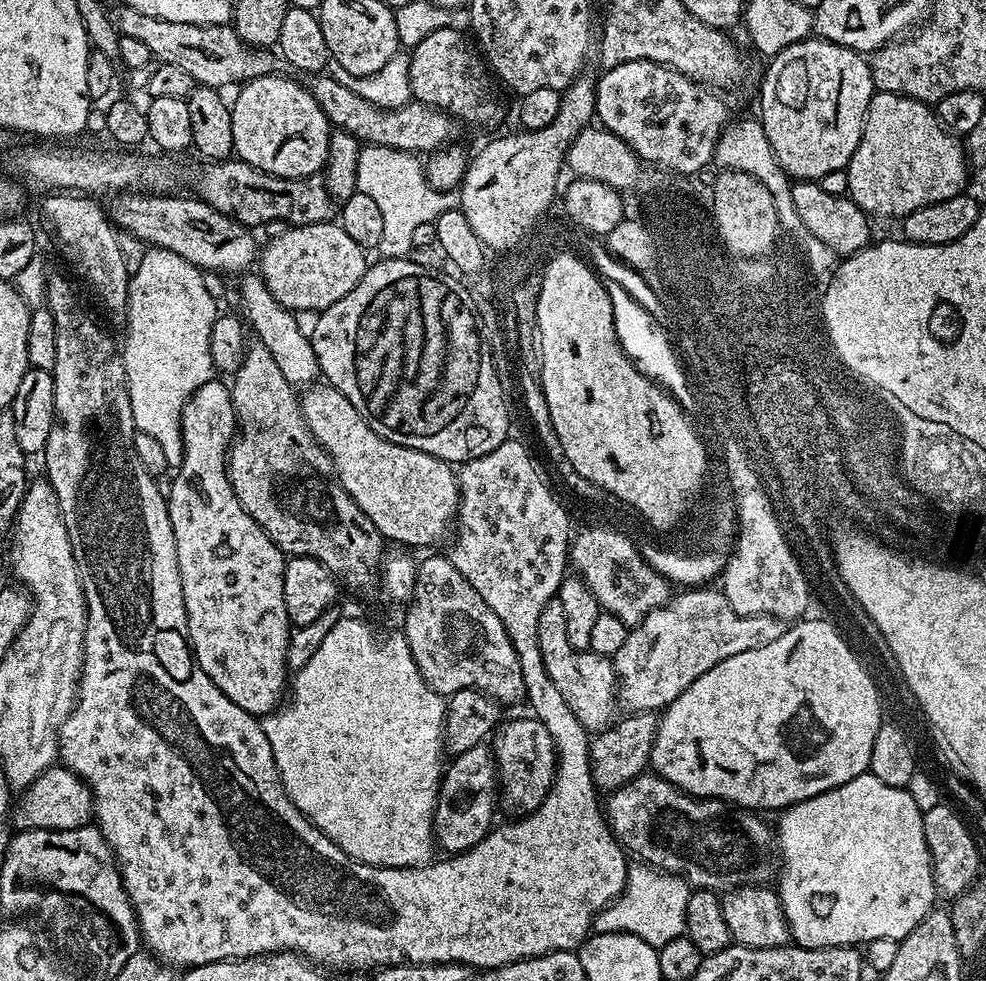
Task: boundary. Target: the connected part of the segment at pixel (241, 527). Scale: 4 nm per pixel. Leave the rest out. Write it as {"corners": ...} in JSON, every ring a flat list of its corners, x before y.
{"corners":[[219,379,206,381,184,403,181,411,184,457,180,467,175,469,173,476,176,477,172,480,172,489,167,489,166,499,178,550,178,570,188,615,188,638,196,663,211,678,214,686,230,698,230,702,242,706,242,710,254,717,263,718,276,711,290,676,286,662,290,621,282,594,286,556,264,533,262,526,246,514,228,481,228,450,237,430,236,415,229,385]]}

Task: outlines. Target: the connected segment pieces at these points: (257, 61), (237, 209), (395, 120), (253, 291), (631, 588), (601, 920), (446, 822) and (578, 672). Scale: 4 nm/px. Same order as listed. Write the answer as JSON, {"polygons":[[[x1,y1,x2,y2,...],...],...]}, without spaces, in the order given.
{"polygons":[[[126,2,112,8,108,18,120,36,143,42,150,49,153,61,186,70,193,82,206,88,224,90,227,84,240,86,254,78,293,71,292,64,272,48,251,48,240,40,235,27,227,24,166,22,166,18,150,18,150,14,142,14]],[[239,158,208,162,203,166,205,168,196,176,195,195,199,199,206,201,210,206,214,206,214,210,226,214,231,220,236,220,239,224,265,226,270,222,280,220,285,226,291,226,322,223,333,219,334,210,332,214,332,205,334,205,334,199,331,193,328,192,327,182,323,175,317,174,306,178,282,178,281,176,258,170]],[[327,71,302,72,298,79,314,98,314,102,322,106,322,114,326,114,333,129,348,132,365,145,392,147,413,154,431,154,437,148,447,145,451,141,448,139,456,132,457,121,440,108,419,102,409,102,397,108,380,108,374,102,366,102,366,98,354,94,350,86,342,86,335,75,328,75]],[[254,272,245,273,240,286,240,298,244,302,243,319,247,327,256,335,255,339,266,350,270,350,274,362,278,362,278,370,282,370,282,378,294,386,308,386,317,379,320,367,312,349,310,337,298,330,296,312,283,308,269,292,261,275]],[[588,528,575,533,570,544,570,564,575,575,592,591,601,609,617,616,623,624,641,624,655,608,663,608,670,599,670,584,644,560,643,551,628,536,612,528]],[[636,862,629,867,628,877,624,883,624,892,608,907,603,908,594,918,592,932,625,932,650,942,650,946,659,950,666,942,686,932,686,902,690,885,682,876,661,872,649,864]],[[487,743,474,746,470,750,462,750,462,754,452,756,440,777,440,790,436,794,436,809,432,812,432,830,434,840,440,844,448,854,464,852,473,848,494,827,492,815,498,812,498,777,496,774,496,758,492,755,491,747]],[[557,598,546,602,546,607,542,609,542,615,538,618,538,646,542,650,542,662,546,662,546,671,550,673,550,678,554,678,554,686,562,690,566,697,566,703,570,705,570,710,582,722,589,734,605,732,618,720,616,708,618,709,618,681,616,678,615,663,609,657,597,652,576,652,574,646,570,646,570,638,566,638,566,613,562,610,562,602]]]}

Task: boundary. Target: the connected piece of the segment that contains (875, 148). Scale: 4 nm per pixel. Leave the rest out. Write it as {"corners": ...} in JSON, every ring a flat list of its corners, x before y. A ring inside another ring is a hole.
{"corners":[[876,92,864,119,862,138,850,158,846,171,847,195,863,212,868,213,869,217,903,218,922,206,930,206,934,202,961,195,965,191,964,183,968,180,970,165,965,157,965,145,936,121,935,111,929,105,893,92]]}

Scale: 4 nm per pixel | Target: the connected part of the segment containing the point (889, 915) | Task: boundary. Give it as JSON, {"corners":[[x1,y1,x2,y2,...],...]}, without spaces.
{"corners":[[863,772,858,778,846,782,842,786,832,788,829,792,818,794,809,800,803,800,797,804,783,809,779,813,780,825,775,825,774,836,784,847,784,864,778,868,778,891,782,910,788,919,788,930,791,939,801,948,843,948,845,946,867,946,872,940,878,938,890,938,891,940,904,940,922,918,926,918,928,912,933,911,934,902,937,903,936,887,934,886,934,874,932,873,932,859,930,850,926,846,926,834,924,833,924,813,921,812,918,802,908,793,907,788,895,788,886,786,882,778,874,778,871,772]]}

